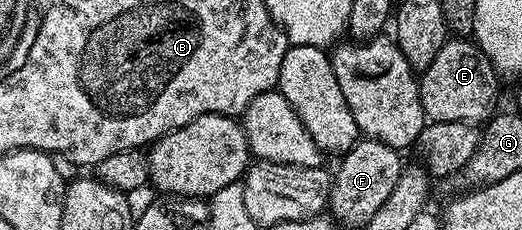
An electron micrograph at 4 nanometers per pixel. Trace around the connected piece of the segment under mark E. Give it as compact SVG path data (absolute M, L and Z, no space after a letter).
M456 35L445 41L442 51L434 55L434 63L422 70L418 80L420 102L429 122L484 123L497 112L496 100L500 97L501 78L475 40Z

